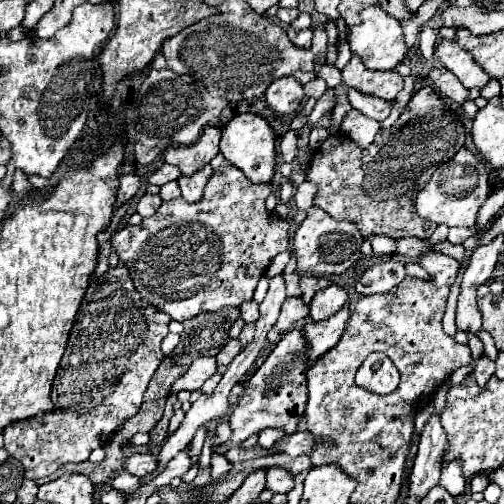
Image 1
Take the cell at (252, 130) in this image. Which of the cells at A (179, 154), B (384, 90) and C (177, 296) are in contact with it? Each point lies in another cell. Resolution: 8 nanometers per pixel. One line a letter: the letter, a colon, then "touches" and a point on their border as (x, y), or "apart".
A: touches (220, 140)
B: apart
C: touches (246, 176)

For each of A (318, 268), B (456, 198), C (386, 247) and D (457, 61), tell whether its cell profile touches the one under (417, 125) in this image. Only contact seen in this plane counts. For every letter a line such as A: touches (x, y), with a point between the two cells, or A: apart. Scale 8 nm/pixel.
A: touches (341, 219)
B: touches (426, 184)
C: touches (381, 235)
D: apart

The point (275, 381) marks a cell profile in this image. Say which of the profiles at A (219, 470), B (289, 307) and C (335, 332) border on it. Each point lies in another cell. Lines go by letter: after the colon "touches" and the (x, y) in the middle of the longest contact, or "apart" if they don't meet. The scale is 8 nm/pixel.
A: touches (219, 452)
B: touches (285, 333)
C: touches (306, 348)

